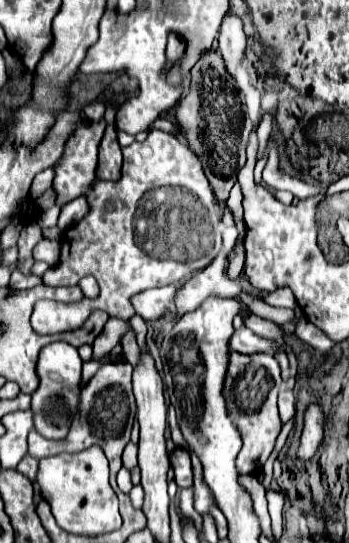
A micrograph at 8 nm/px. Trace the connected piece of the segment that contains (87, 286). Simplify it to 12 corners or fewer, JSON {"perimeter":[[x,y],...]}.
{"perimeter":[[92,276],[82,278],[78,286],[84,296],[98,298],[98,282]]}

